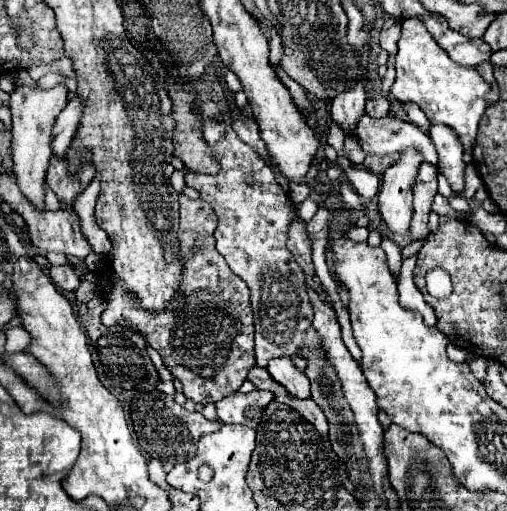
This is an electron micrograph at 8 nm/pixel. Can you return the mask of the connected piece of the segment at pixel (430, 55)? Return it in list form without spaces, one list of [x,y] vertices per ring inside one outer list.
[[[409,18],[401,22],[399,52],[395,56],[397,78],[391,86],[391,94],[399,102],[417,104],[431,122],[449,126],[461,140],[465,152],[471,152],[475,146],[479,120],[487,110],[487,92],[491,86],[477,74],[475,68],[461,66],[449,58],[449,54],[433,40],[421,20]]]

